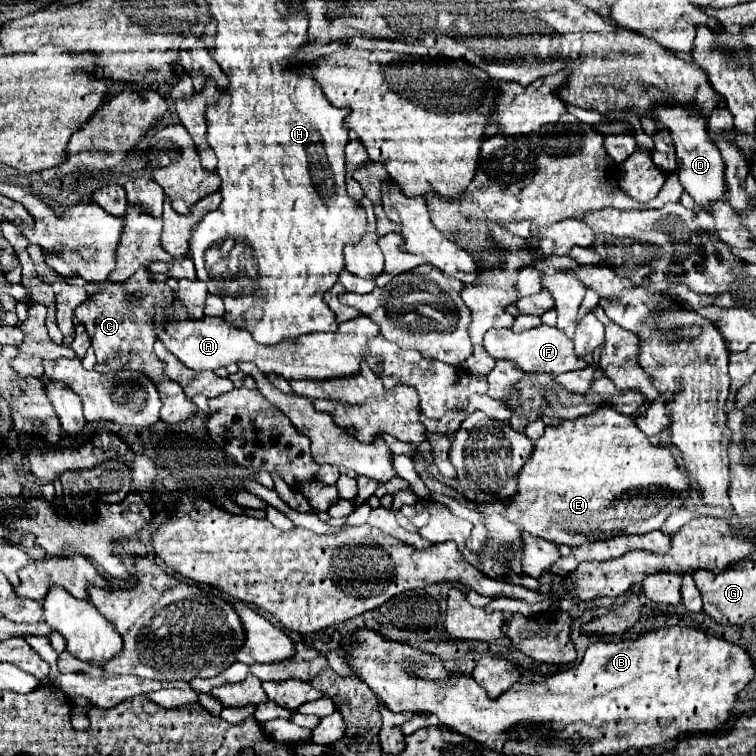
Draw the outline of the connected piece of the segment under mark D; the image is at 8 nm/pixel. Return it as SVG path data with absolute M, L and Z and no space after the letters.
M659 102L653 112L657 116L657 122L671 134L671 140L675 144L677 164L679 164L677 174L679 174L683 188L693 196L693 200L697 202L697 206L701 210L709 210L711 202L723 200L723 194L725 194L723 170L725 170L725 166L723 166L717 146L709 138L707 118L701 112L693 112L691 108L671 106L671 104L663 104L663 102Z

